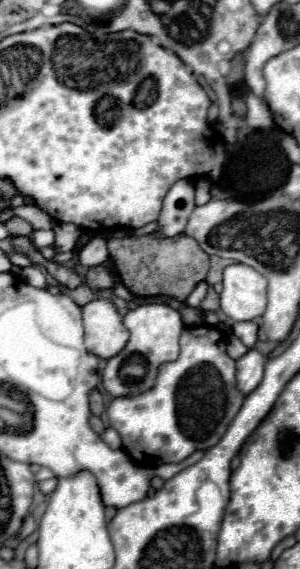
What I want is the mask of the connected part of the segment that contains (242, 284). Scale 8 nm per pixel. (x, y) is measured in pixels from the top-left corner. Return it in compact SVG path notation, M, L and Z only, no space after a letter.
M232 264L224 270L224 288L220 294L220 306L222 312L228 316L228 322L248 322L248 320L258 320L264 310L266 310L266 280L256 272L252 266L246 264Z

